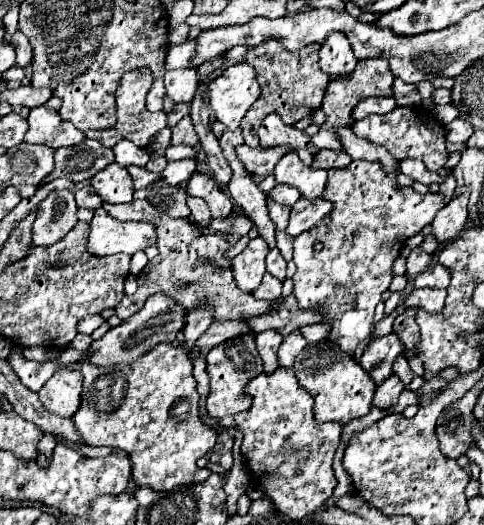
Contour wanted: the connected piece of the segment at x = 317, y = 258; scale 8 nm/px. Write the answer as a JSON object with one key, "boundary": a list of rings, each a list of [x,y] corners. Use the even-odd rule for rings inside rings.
{"boundary":[[[352,160],[344,170],[338,170],[338,168],[328,170],[326,192],[322,198],[334,204],[334,212],[330,212],[330,216],[322,224],[296,236],[294,240],[296,274],[292,276],[292,282],[294,282],[292,294],[298,300],[300,308],[320,312],[326,318],[324,324],[332,326],[328,340],[336,342],[342,352],[352,356],[356,346],[372,332],[374,308],[380,302],[382,292],[388,290],[388,284],[392,280],[390,268],[394,258],[398,256],[398,250],[402,248],[406,238],[418,234],[422,226],[434,220],[436,212],[444,206],[444,198],[442,194],[432,194],[432,192],[418,194],[412,188],[396,190],[396,176],[384,176],[378,164],[366,164],[360,160]],[[316,240],[322,242],[324,246],[322,250],[312,248]]]}

